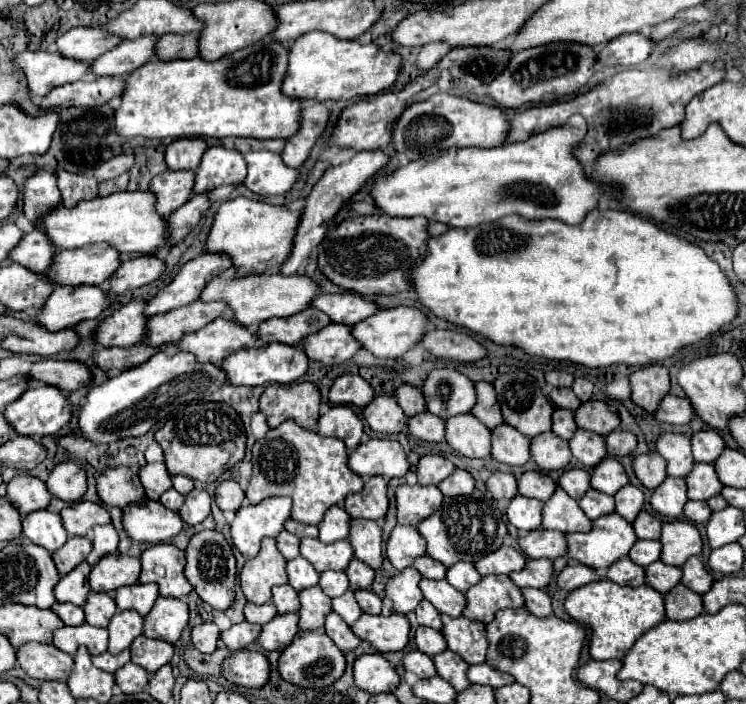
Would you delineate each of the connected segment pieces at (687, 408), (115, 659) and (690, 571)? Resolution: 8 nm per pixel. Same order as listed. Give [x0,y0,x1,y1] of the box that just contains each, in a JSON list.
[[654,395,694,425],[92,649,130,673],[682,557,714,595]]

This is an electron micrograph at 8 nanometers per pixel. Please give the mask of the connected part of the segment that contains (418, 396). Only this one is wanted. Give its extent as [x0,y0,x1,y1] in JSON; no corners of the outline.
[396,385,426,417]

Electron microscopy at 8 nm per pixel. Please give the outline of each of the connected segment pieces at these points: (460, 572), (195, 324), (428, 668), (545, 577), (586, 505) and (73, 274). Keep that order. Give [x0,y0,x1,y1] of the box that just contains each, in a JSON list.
[[446,563,482,591],[146,301,224,347],[404,651,436,679],[510,559,554,589],[580,489,616,521],[44,245,120,285]]

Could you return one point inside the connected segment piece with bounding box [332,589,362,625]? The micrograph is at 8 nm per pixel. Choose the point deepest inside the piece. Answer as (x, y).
(346, 606)

